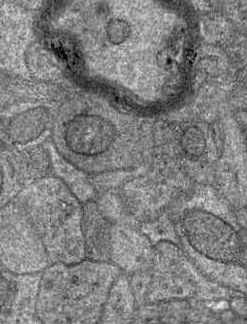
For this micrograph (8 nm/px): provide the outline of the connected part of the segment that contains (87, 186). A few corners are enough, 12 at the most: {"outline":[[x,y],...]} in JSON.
{"outline":[[51,138],[50,174],[63,180],[81,204],[98,193],[90,176],[67,161]]}

